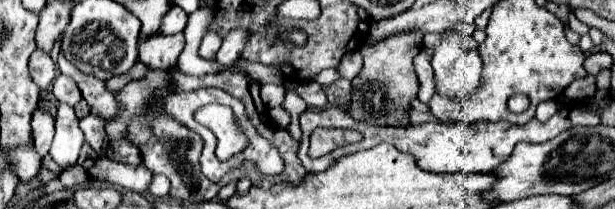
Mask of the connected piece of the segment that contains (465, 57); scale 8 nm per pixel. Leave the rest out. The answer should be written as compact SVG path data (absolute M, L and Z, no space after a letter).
M440 32L440 34L426 34L423 37L423 45L434 48L432 56L432 68L436 74L436 90L448 96L458 96L458 92L474 92L472 88L478 88L480 72L482 72L482 58L476 52L476 40L466 34L452 34L452 32Z

